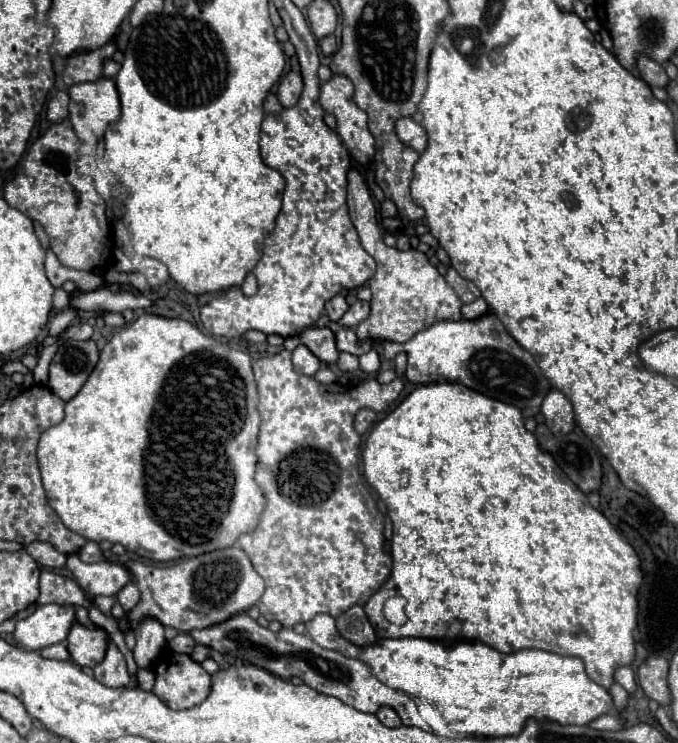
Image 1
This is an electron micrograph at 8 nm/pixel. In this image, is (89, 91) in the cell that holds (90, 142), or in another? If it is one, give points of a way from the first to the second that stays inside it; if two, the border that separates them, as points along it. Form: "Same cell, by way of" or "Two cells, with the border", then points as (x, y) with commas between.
Same cell, by way of (88, 135)

